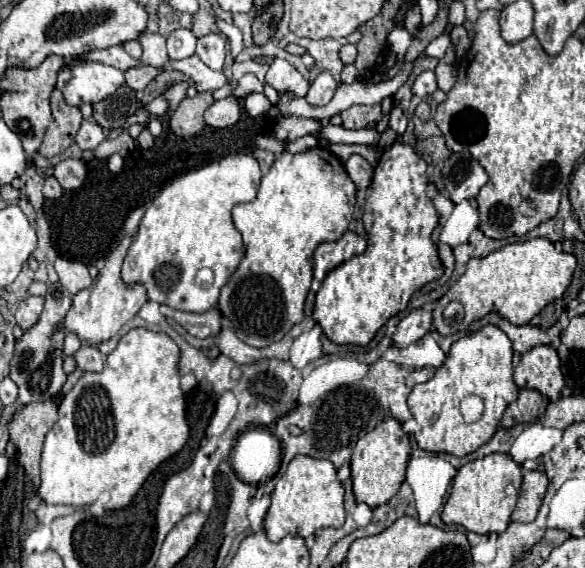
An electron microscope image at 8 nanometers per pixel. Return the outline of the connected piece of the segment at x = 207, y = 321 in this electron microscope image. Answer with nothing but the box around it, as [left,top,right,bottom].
[160,305,222,337]

